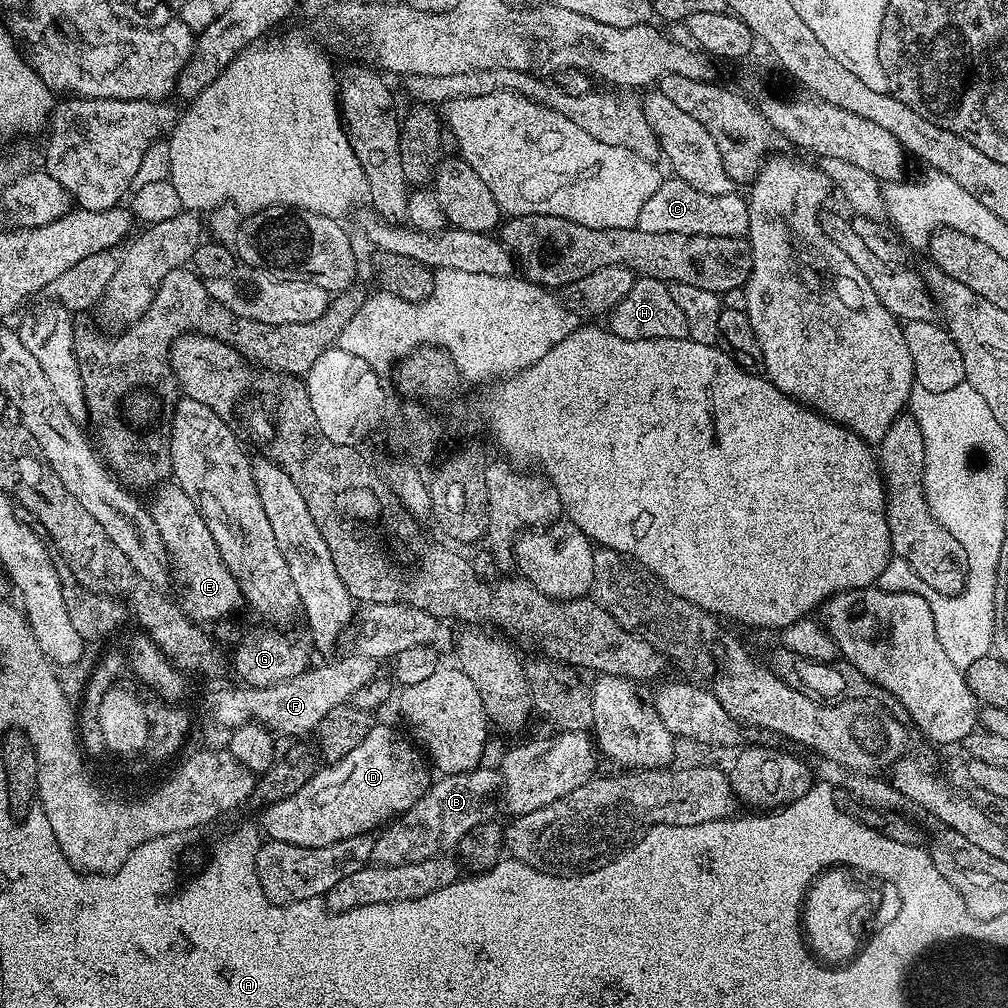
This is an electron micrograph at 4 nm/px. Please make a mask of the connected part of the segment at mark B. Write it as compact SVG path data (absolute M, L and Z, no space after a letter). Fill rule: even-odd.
M479 766L464 773L454 773L452 775L441 775L439 777L440 781L433 783L429 787L427 792L422 794L422 798L418 798L418 802L414 802L414 806L410 806L410 810L401 812L399 816L395 817L391 822L385 823L383 827L375 833L374 839L372 841L372 858L371 863L373 865L381 864L382 866L402 866L403 864L413 864L414 862L422 862L426 858L434 858L435 856L441 855L445 850L452 850L459 845L462 838L466 838L466 834L470 834L470 830L474 830L474 826L479 824L484 824L490 819L493 819L498 812L498 797L500 795L500 773L495 767L486 768L487 766Z

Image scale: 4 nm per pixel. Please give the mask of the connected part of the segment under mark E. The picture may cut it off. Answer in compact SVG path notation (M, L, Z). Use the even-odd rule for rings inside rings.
M172 482L157 487L154 495L156 497L153 498L152 504L150 503L154 526L158 526L158 534L162 536L162 542L168 551L168 559L175 575L177 572L184 579L184 600L182 599L184 613L191 620L197 622L220 620L223 616L230 615L239 604L242 604L240 587L234 578L234 574L230 574L230 570L225 566L224 559L221 558L218 546L214 542L214 534L210 534L206 522L194 506L194 502L181 488L176 487L175 483Z

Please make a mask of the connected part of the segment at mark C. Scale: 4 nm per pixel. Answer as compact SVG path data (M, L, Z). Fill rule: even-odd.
M675 178L665 179L650 194L646 206L638 214L636 227L650 234L702 234L714 238L747 237L750 214L748 201L743 195L736 196L735 191L726 194L702 194L702 190L694 190L694 186L686 186L686 182Z

